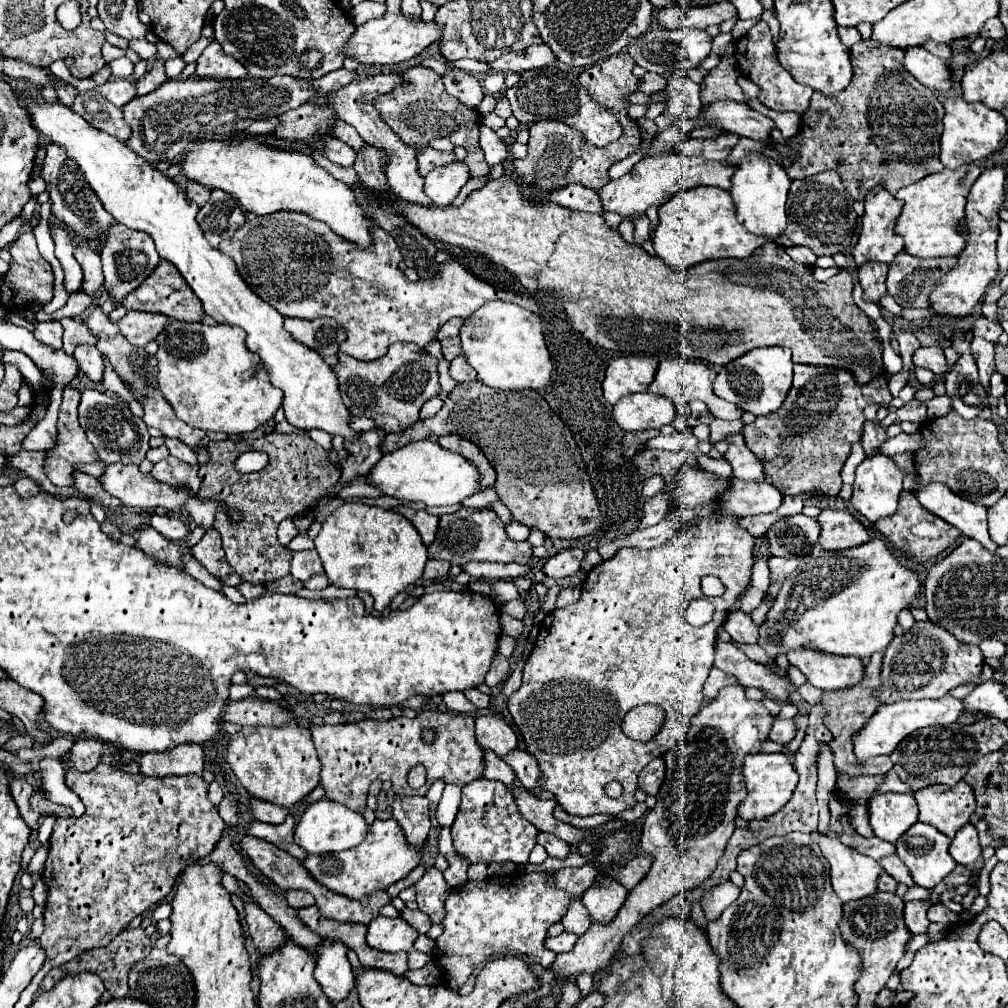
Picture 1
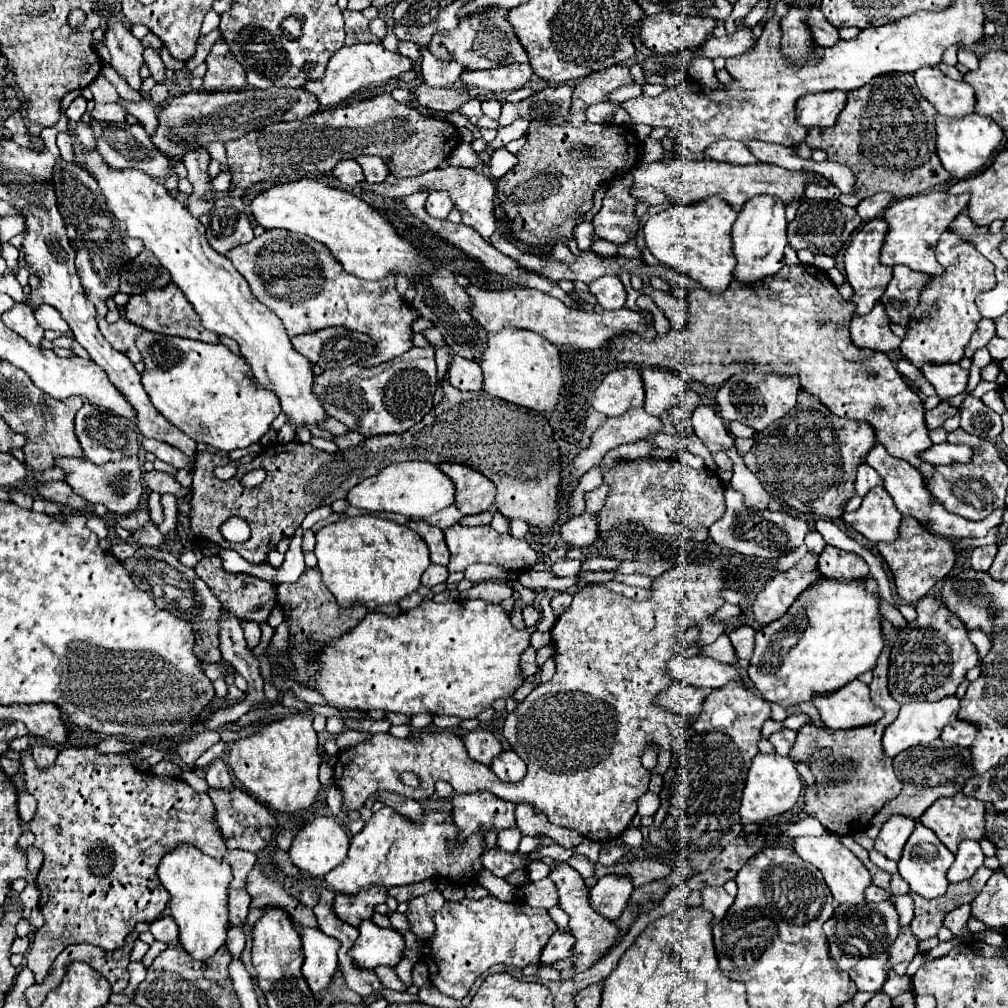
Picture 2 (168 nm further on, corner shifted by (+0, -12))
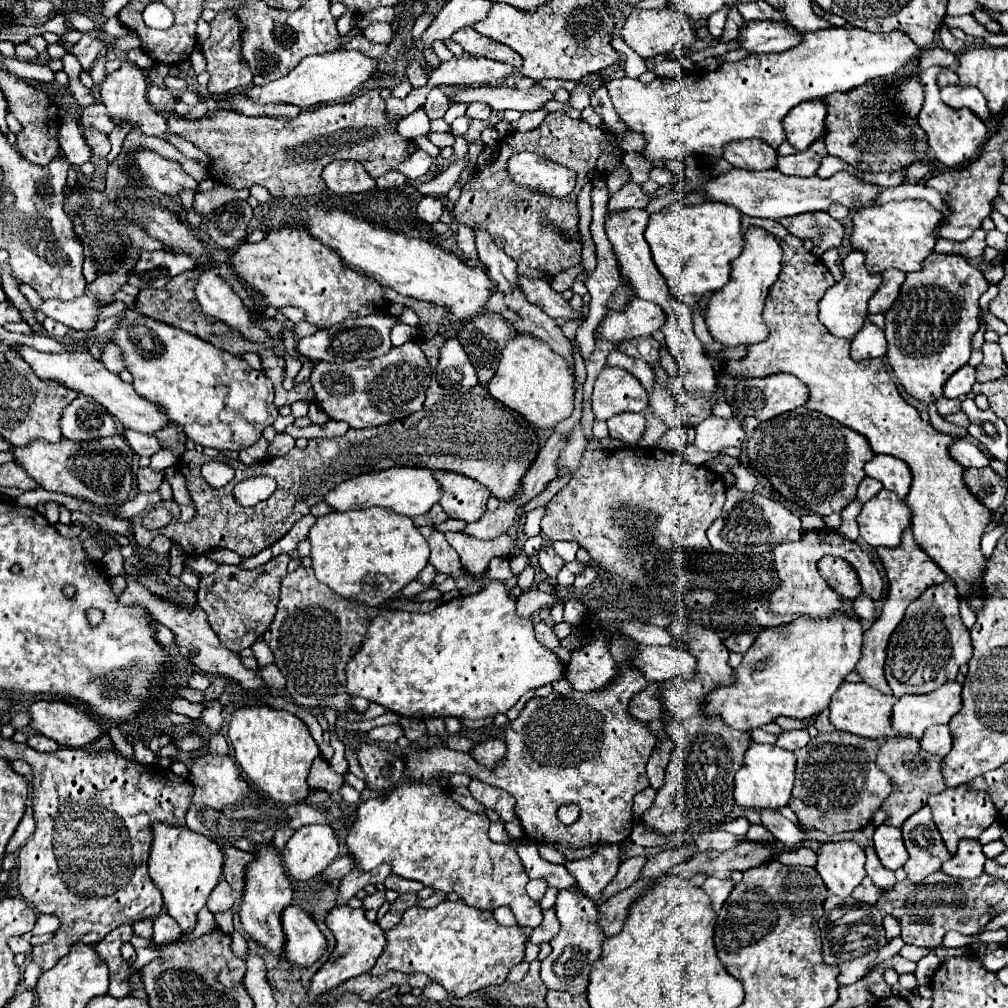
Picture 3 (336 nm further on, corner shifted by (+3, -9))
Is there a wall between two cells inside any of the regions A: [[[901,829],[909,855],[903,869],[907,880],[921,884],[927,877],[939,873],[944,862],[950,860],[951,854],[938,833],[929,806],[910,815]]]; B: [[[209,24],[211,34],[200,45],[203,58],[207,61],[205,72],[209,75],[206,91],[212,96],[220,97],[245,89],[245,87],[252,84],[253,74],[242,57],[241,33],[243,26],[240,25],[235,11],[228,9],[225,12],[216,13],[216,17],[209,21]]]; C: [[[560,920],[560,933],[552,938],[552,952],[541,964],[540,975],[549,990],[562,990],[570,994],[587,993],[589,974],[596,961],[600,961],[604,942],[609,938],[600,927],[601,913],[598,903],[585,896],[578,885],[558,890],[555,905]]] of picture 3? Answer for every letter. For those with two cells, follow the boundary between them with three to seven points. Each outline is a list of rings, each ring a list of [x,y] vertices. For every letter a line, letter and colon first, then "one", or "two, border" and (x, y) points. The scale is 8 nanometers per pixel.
A: one
B: one
C: one

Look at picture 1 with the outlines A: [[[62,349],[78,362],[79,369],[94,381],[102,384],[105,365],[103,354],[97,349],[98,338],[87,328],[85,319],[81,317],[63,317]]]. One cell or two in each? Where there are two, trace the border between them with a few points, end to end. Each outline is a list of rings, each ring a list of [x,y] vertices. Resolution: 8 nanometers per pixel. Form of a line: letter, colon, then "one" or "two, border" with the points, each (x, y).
A: two, border (95, 346), (79, 344), (72, 353)

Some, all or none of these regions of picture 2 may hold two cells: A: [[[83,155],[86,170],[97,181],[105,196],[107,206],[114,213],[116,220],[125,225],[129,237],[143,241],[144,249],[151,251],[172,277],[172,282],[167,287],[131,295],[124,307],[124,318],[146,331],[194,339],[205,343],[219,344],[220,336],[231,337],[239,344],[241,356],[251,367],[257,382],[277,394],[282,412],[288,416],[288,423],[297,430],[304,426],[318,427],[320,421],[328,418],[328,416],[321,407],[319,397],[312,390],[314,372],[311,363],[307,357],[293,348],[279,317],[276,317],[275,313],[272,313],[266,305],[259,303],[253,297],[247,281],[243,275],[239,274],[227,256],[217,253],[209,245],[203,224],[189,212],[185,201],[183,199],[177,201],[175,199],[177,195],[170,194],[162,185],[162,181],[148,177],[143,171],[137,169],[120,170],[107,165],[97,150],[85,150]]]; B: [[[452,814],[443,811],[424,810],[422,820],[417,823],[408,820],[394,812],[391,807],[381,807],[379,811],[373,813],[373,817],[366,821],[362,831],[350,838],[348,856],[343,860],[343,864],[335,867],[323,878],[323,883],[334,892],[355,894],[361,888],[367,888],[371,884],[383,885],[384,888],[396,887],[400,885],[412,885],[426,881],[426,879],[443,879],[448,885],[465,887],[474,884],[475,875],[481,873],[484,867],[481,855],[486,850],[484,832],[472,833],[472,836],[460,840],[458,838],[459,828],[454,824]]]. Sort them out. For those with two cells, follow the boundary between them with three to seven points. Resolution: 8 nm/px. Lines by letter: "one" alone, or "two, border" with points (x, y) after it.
A: two, border (171, 282), (182, 292), (199, 317), (201, 324), (219, 336)
B: one

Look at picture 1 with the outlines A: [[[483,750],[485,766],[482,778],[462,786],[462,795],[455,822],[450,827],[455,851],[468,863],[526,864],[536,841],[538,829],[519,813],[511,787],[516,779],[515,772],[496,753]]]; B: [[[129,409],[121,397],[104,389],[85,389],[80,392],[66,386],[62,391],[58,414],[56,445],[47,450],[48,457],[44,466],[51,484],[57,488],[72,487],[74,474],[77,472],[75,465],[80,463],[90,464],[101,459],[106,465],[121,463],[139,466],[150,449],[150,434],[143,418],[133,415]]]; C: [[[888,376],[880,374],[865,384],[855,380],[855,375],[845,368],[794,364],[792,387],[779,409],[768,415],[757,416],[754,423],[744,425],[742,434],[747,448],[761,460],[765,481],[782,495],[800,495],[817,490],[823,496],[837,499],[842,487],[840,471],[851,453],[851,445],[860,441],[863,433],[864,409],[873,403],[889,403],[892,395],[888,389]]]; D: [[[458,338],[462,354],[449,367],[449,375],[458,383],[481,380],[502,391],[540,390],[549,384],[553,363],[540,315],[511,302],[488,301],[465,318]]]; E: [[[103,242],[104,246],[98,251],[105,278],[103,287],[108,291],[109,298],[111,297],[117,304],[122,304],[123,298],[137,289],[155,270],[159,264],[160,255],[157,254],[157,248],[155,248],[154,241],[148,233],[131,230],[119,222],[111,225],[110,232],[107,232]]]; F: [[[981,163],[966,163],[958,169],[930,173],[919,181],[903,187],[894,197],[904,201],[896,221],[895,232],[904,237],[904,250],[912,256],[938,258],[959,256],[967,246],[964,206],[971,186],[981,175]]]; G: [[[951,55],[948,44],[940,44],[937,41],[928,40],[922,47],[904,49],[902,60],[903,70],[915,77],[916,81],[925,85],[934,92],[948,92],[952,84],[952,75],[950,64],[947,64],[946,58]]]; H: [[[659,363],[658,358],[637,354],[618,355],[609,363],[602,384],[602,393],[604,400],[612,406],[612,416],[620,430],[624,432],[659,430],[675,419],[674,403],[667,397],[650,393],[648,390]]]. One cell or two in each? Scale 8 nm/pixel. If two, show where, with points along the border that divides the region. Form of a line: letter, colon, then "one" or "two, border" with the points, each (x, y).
A: two, border (482, 778), (499, 780), (510, 788)
B: two, border (80, 392), (77, 420), (99, 459)
C: one
D: two, border (462, 353), (470, 366), (478, 379)
E: one
F: one
G: two, border (921, 47), (933, 54), (945, 60)
H: two, border (648, 390), (626, 394), (612, 406)

